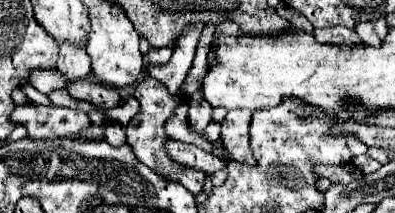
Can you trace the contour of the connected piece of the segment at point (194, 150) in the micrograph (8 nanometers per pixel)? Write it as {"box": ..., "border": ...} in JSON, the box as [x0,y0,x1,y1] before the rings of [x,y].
{"box":[167,141,227,175],"border":[[[169,141],[167,145],[171,145],[169,157],[171,157],[173,161],[179,161],[179,163],[191,165],[191,167],[197,167],[197,169],[205,171],[207,175],[213,175],[215,171],[227,169],[227,161],[215,157],[213,153],[203,151],[203,149],[197,147],[197,145],[183,143],[183,141]]]}

